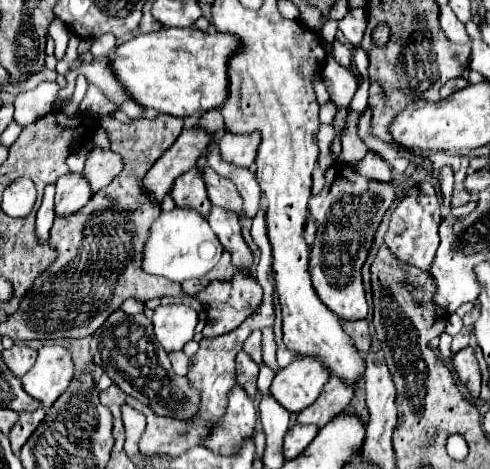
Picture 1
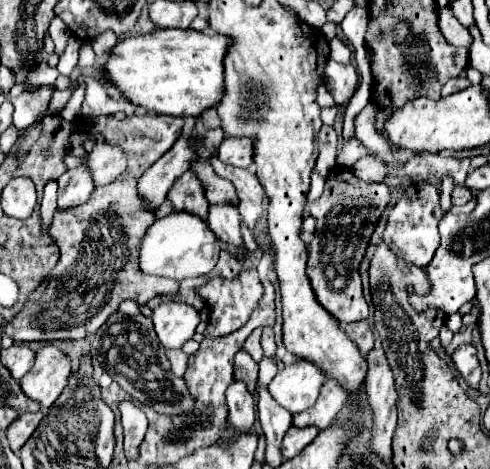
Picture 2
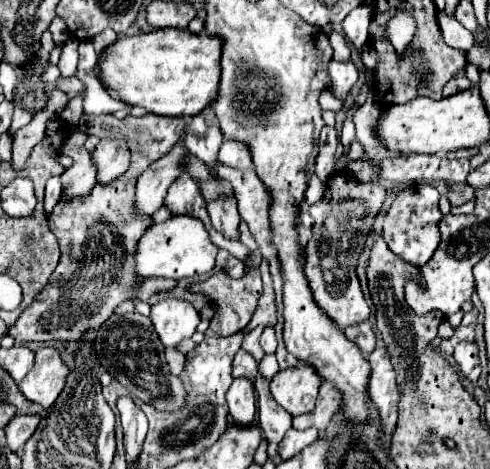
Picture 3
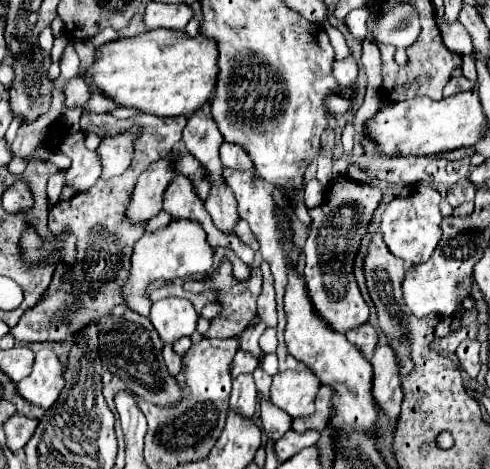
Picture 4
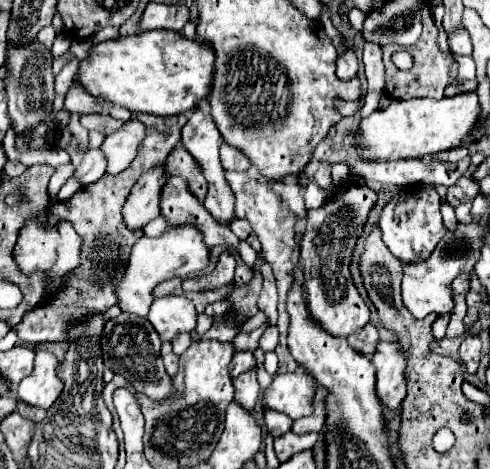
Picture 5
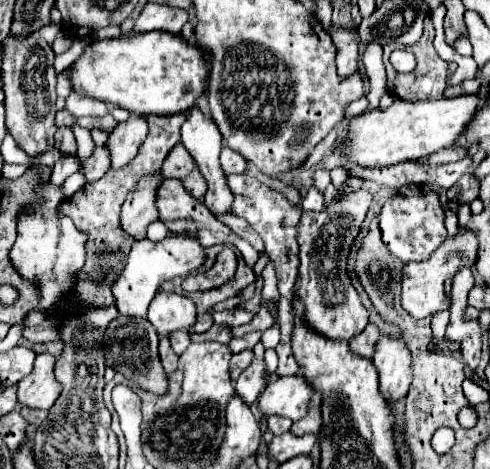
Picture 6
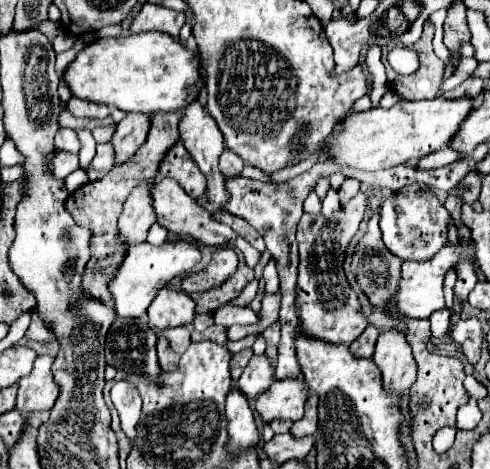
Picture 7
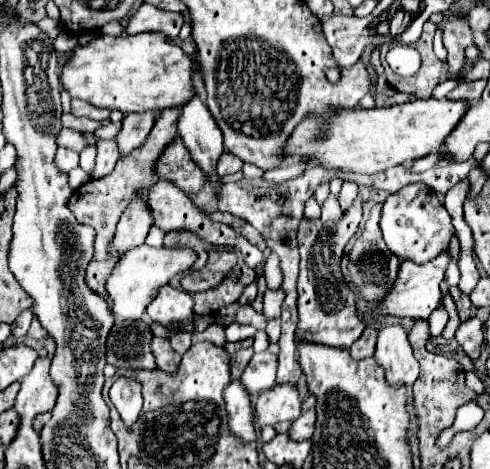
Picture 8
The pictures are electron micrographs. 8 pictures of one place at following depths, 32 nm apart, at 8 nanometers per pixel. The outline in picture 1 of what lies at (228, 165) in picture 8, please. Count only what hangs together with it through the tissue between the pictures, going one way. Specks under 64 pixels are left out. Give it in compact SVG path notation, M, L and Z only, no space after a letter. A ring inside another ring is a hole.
M260 132L224 134L220 140L220 150L222 150L224 160L228 160L236 166L250 168L256 160L258 144L260 144Z

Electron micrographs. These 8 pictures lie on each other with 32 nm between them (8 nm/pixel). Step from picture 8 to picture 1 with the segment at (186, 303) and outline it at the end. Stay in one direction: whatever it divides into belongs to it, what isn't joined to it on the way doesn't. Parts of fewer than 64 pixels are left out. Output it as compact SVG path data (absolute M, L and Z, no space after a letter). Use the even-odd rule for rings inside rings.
M184 304L158 306L152 316L154 334L166 352L182 350L182 346L192 340L196 322L198 314Z

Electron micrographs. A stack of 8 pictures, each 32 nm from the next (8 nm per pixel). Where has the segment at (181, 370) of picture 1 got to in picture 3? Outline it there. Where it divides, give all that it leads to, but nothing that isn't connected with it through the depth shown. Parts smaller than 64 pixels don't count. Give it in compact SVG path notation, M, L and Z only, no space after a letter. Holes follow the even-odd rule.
M166 348L166 360L170 364L170 372L180 376L184 372L184 366L186 366L186 354L182 354L180 350L176 348Z

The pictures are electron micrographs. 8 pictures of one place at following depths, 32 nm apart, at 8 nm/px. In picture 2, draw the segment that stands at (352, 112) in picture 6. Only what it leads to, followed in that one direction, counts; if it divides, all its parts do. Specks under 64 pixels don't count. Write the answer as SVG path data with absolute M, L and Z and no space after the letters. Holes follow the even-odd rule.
M324 84L320 85L317 89L317 102L321 108L339 107Z

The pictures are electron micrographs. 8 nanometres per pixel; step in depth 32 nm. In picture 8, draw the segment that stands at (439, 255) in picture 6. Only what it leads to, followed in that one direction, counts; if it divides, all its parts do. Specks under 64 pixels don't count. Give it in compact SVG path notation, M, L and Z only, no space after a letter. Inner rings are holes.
M450 250L440 252L440 256L436 256L430 262L424 264L416 264L416 262L402 262L400 264L400 272L398 272L398 280L396 280L396 288L392 288L392 292L388 292L388 296L376 306L372 308L372 314L390 314L390 316L398 316L398 318L428 318L436 308L440 308L442 304L442 290L440 290L440 282L444 278L444 272L450 264Z

